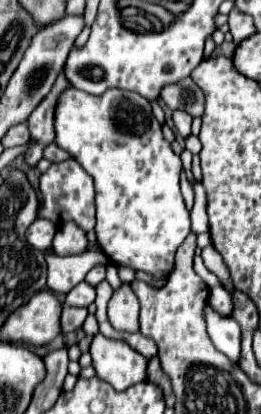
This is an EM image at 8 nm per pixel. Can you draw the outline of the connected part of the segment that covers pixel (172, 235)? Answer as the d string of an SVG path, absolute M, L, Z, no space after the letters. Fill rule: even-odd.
M71 87L59 97L55 109L55 131L55 143L61 149L69 151L71 157L77 159L83 165L83 169L95 179L95 233L97 243L105 251L109 261L113 261L115 265L145 271L155 279L167 279L169 271L173 269L177 247L191 233L191 219L179 189L179 179L183 171L181 159L163 139L161 123L153 117L149 101L133 91L109 89L103 95L89 95Z

